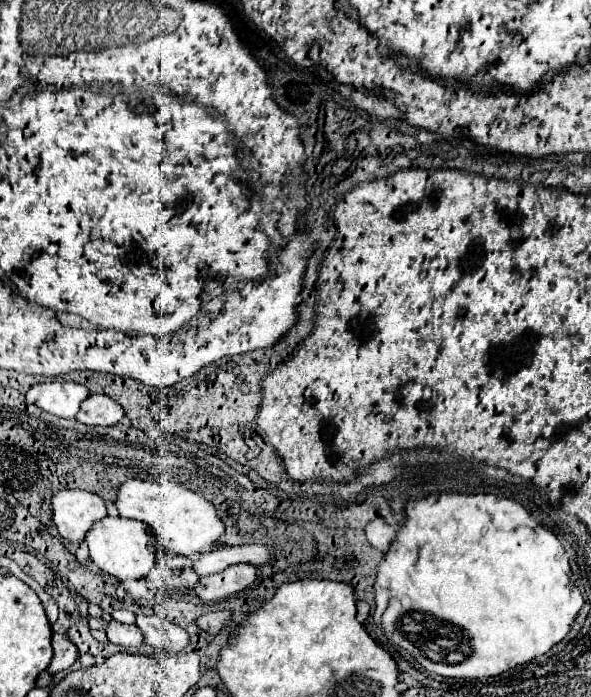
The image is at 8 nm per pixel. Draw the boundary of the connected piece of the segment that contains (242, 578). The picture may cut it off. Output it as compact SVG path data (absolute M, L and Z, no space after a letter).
M233 564L233 566L227 566L223 572L201 576L193 590L203 602L223 600L223 598L241 594L245 588L249 588L257 580L255 572L257 570L251 564Z

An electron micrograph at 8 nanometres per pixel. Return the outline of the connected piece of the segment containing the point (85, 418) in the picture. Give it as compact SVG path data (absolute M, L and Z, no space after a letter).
M91 396L83 400L75 418L89 426L113 426L121 422L123 408L109 396Z

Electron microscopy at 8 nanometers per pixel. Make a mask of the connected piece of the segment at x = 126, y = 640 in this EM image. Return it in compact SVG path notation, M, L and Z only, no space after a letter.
M107 622L107 630L105 630L109 642L117 644L117 646L125 646L125 648L137 648L143 644L143 634L135 624L121 624L121 622Z

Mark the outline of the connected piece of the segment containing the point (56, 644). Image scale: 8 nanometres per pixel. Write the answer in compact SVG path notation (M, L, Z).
M53 634L53 652L55 652L53 660L51 660L49 668L47 668L49 674L69 670L73 666L73 662L79 658L77 646L65 634Z

